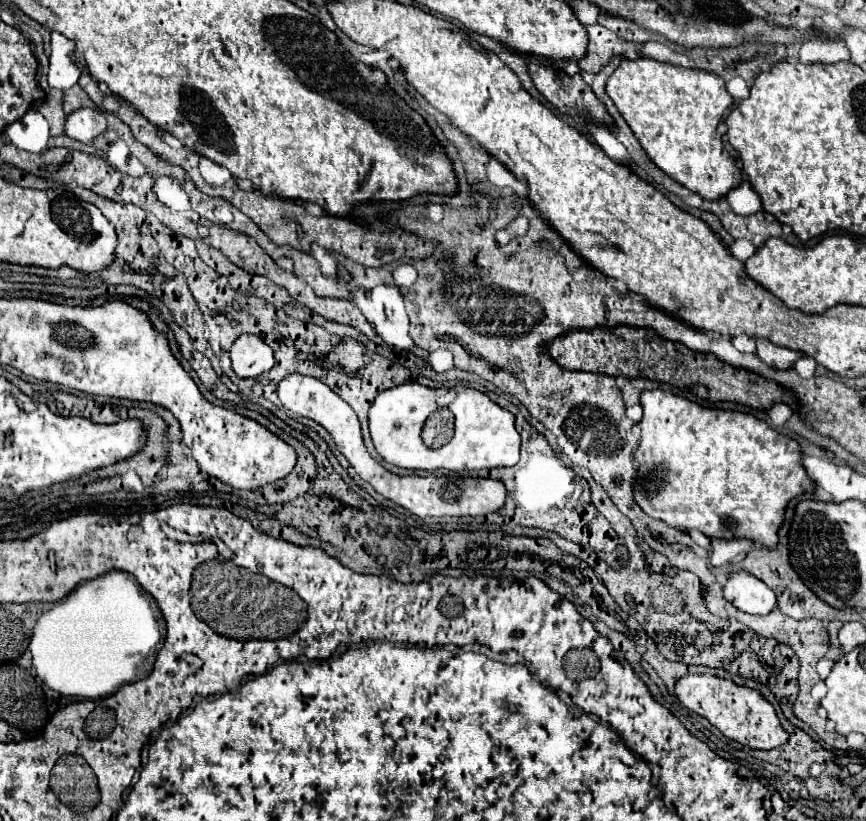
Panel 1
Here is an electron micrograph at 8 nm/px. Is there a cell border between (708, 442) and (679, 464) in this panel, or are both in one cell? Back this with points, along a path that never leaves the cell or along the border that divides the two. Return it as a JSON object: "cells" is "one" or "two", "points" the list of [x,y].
{"cells":"one","points":[[693,455]]}

